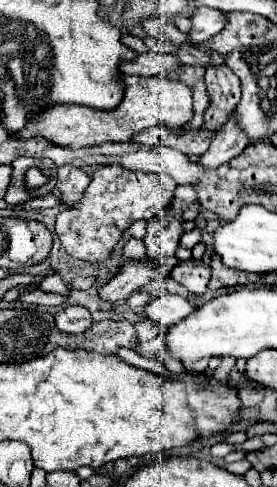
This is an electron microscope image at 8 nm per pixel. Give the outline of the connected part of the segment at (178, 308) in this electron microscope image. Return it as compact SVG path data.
M161 296L153 302L147 304L147 316L151 320L155 320L159 326L167 328L171 324L175 324L177 320L189 316L195 308L181 296Z

